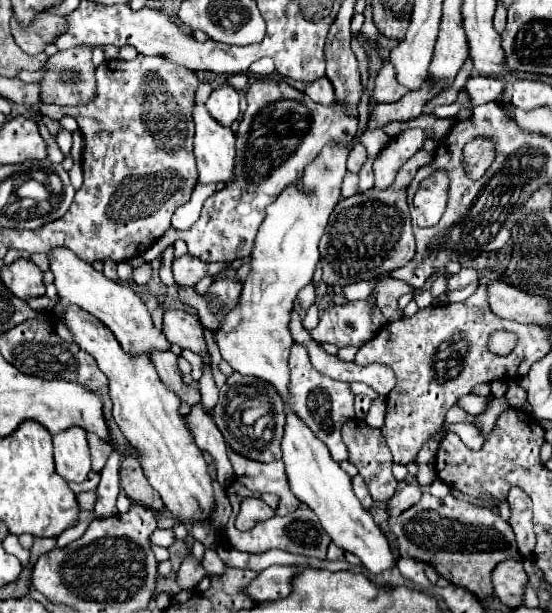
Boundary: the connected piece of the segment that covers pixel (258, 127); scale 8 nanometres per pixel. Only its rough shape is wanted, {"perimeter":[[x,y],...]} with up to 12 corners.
{"perimeter":[[255,81],[235,181],[169,227],[201,261],[247,259],[265,207],[357,119],[285,81]]}

